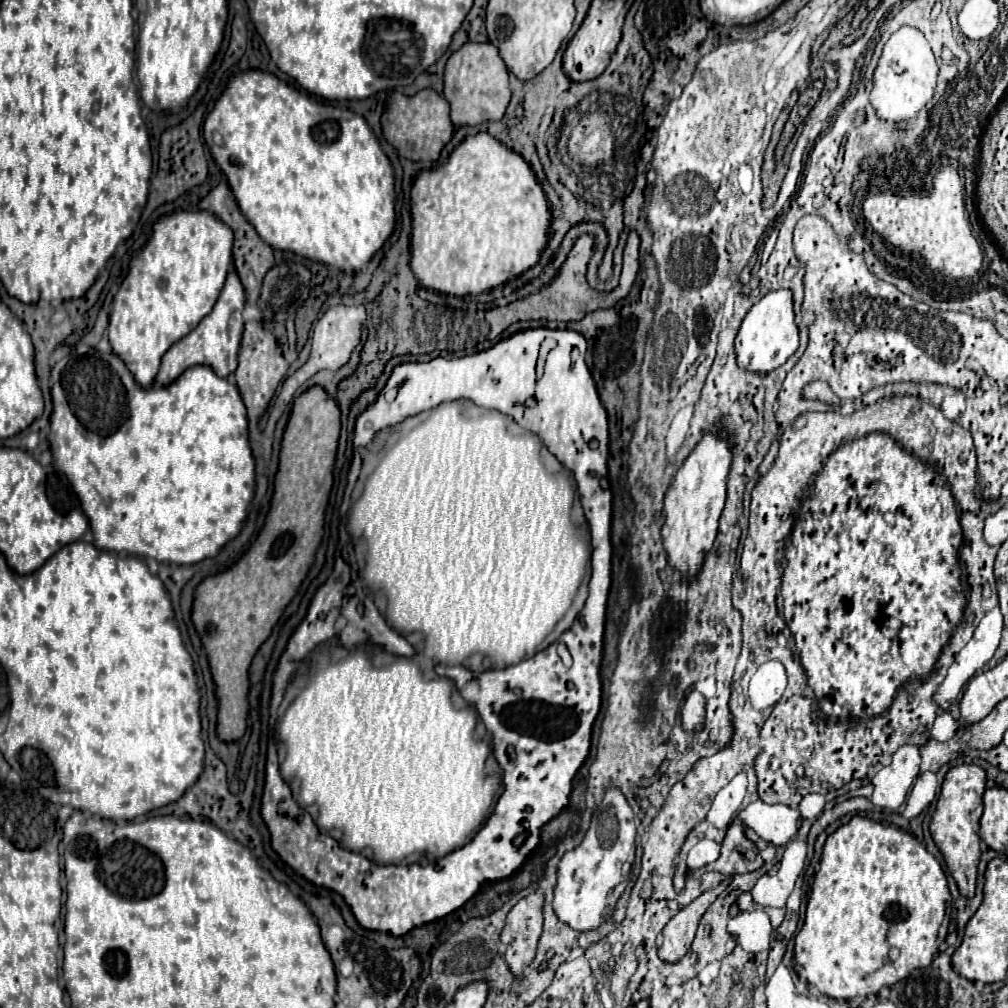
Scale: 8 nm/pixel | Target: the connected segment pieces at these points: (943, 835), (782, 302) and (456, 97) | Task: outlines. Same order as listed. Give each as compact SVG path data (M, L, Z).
M975 764L953 766L943 780L943 788L935 806L935 814L931 818L931 836L937 848L941 850L945 864L955 878L959 892L965 898L975 894L977 884L977 862L981 856L981 838L979 838L979 820L983 814L981 796L985 792L985 770Z
M775 290L765 294L745 316L741 330L735 338L737 364L749 372L767 374L787 362L799 346L799 330L795 326L791 290Z
M465 42L445 64L443 96L451 104L451 120L455 126L477 126L487 120L499 120L511 100L509 72L499 58L499 50L491 42Z

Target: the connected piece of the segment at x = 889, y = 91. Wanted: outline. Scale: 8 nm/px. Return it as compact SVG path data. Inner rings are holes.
M911 26L899 28L883 46L883 54L879 56L879 64L873 72L873 90L869 94L869 102L873 104L875 114L881 120L891 120L895 124L907 126L917 116L917 112L923 110L925 104L933 98L937 74L939 66L923 32Z

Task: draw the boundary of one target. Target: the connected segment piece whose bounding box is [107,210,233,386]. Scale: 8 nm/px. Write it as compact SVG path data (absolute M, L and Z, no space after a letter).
M179 210L153 224L149 242L133 254L129 274L111 302L109 342L141 386L151 386L161 356L215 306L231 266L233 232L207 210Z

